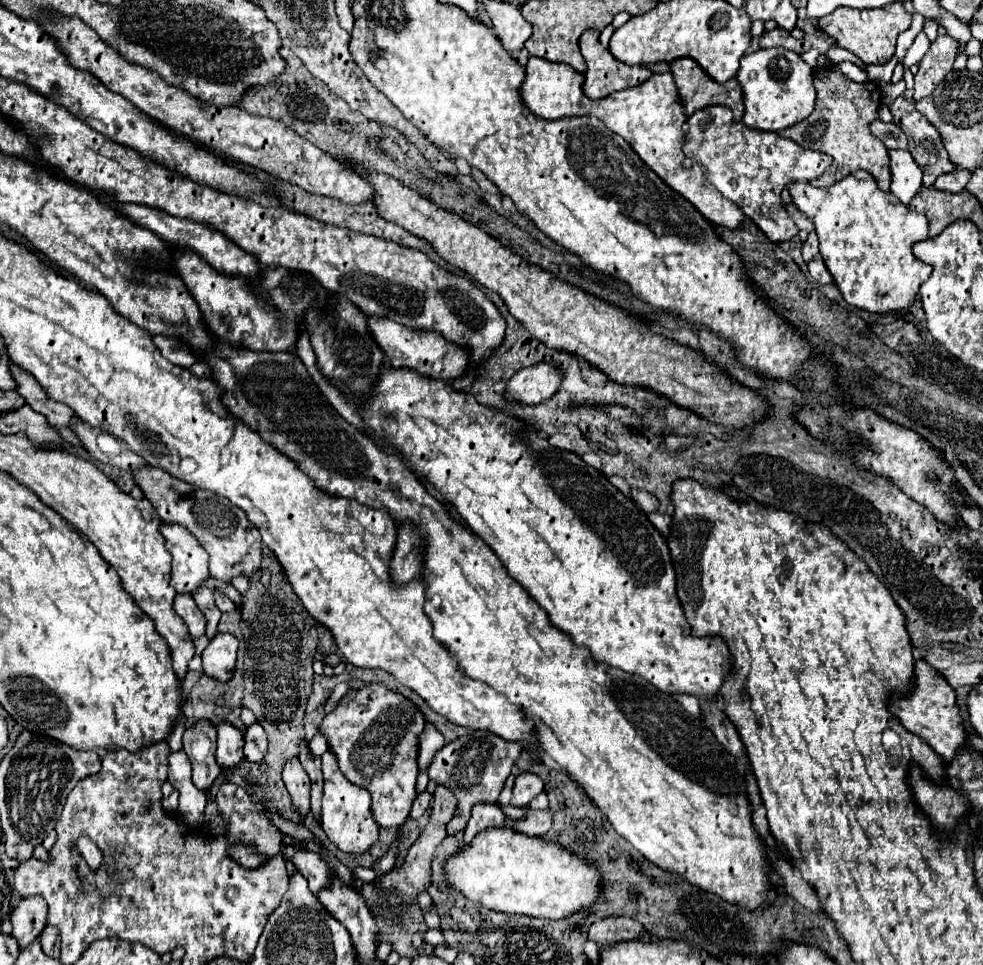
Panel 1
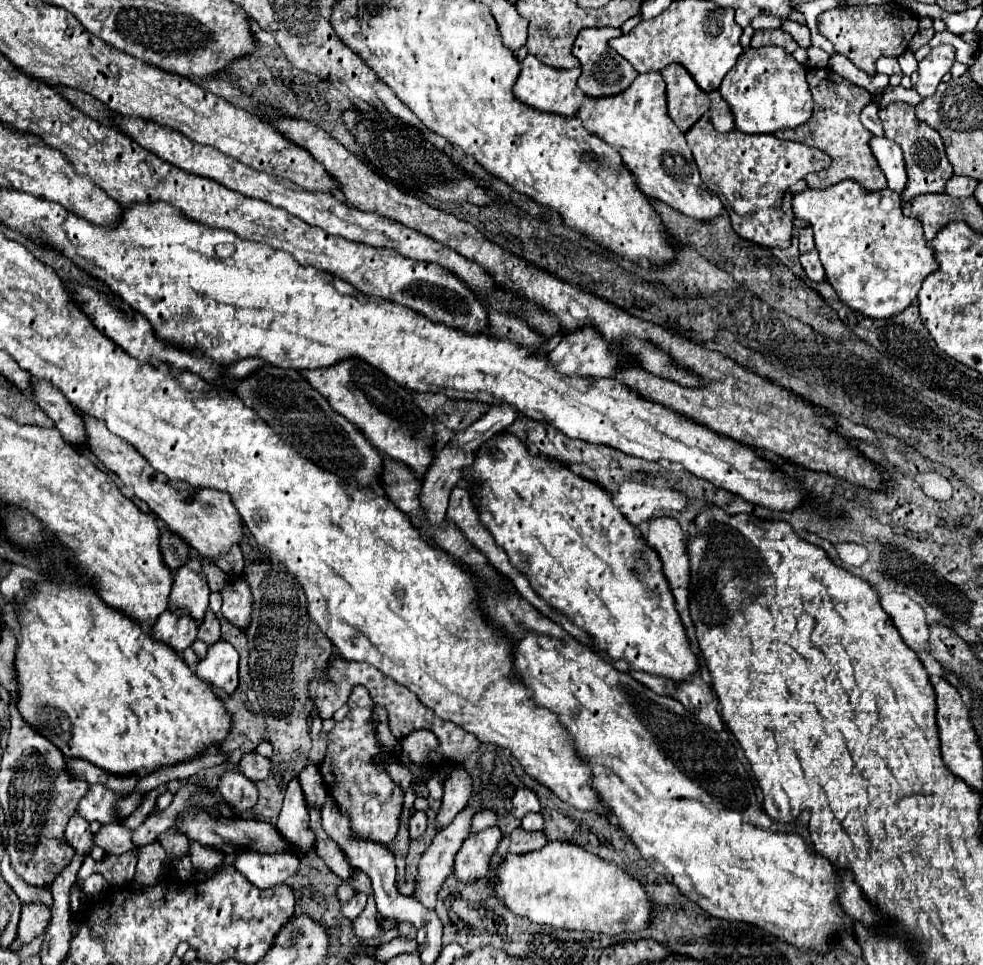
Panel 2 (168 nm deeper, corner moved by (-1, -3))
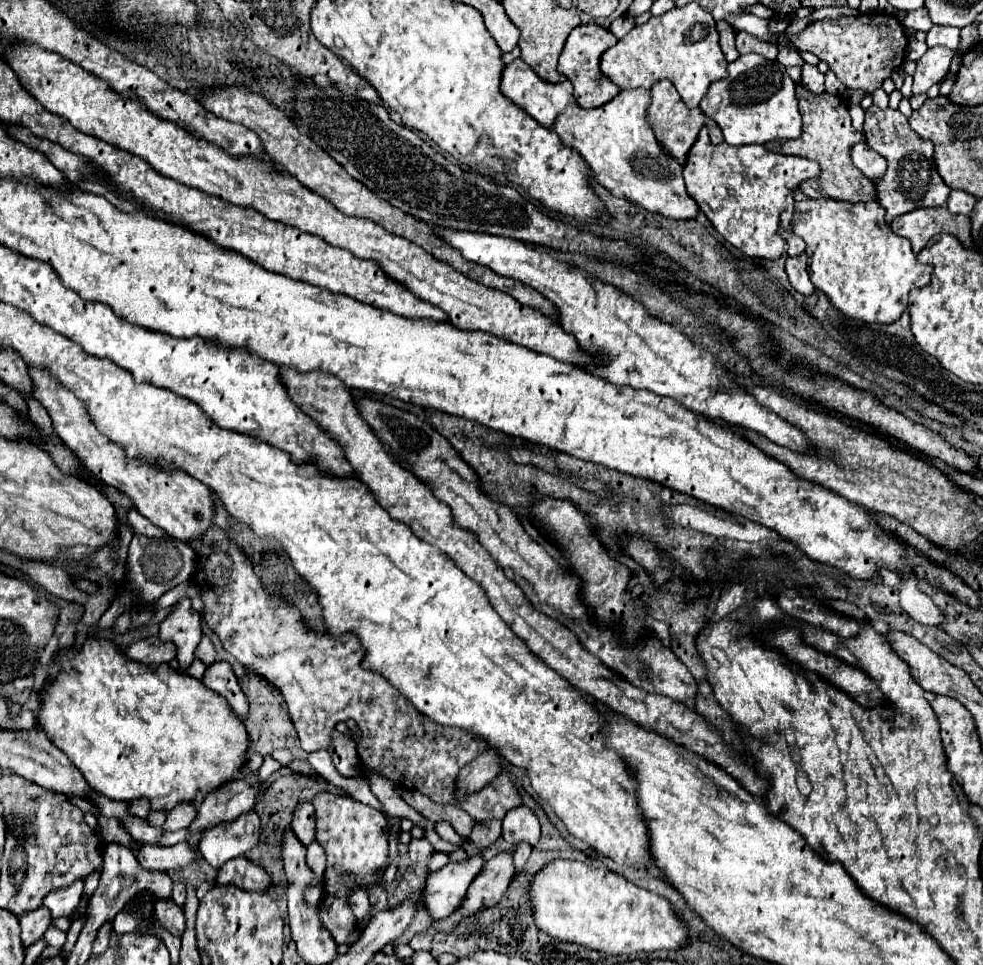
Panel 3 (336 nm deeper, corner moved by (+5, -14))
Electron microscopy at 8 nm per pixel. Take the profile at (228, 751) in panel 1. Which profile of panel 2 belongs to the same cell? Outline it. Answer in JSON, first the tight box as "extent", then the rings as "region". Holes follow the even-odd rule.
{"extent":[219,768,257,816],"region":[[[237,768],[223,774],[219,782],[219,792],[225,802],[235,810],[235,816],[249,812],[257,804],[257,788],[251,780],[247,780]]]}

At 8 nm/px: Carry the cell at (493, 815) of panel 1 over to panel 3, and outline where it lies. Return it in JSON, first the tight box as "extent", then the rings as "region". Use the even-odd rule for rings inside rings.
{"extent":[423,855,483,919],"region":[[[467,855],[463,861],[449,861],[443,869],[431,873],[427,877],[425,889],[423,889],[423,903],[433,919],[443,919],[455,913],[473,879],[483,867],[483,855]]]}

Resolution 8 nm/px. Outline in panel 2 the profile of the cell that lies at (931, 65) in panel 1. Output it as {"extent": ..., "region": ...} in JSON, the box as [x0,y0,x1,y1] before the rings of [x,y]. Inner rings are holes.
{"extent":[915,44,955,98],"region":[[[939,44],[931,48],[931,52],[919,62],[919,80],[915,84],[915,90],[927,98],[933,96],[937,84],[943,80],[943,76],[951,70],[955,62],[955,48],[947,44]]]}

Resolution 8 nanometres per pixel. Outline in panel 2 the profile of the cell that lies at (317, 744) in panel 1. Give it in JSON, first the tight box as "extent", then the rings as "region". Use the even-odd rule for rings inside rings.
{"extent":[299,764,327,808],"region":[[[307,764],[303,768],[303,772],[299,774],[299,784],[301,784],[303,796],[307,800],[307,806],[309,808],[323,808],[325,798],[327,798],[327,790],[321,780],[319,768],[315,764]]]}

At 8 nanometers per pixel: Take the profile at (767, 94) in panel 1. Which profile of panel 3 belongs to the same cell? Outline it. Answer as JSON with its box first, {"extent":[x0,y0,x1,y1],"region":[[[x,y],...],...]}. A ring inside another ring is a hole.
{"extent":[699,53,801,145],"region":[[[749,53],[729,63],[727,73],[725,79],[711,85],[711,93],[707,93],[699,105],[703,113],[721,127],[727,145],[763,145],[773,139],[795,139],[801,135],[795,83],[779,61]]]}

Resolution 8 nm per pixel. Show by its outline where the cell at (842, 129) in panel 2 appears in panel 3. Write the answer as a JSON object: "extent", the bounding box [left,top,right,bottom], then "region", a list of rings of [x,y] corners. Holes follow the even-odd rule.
{"extent":[765,85,877,201],"region":[[[797,85],[799,109],[803,115],[803,135],[791,141],[769,141],[765,147],[775,153],[799,155],[813,159],[821,165],[821,175],[817,179],[809,179],[801,185],[807,197],[831,197],[843,201],[871,201],[877,199],[877,189],[871,179],[867,179],[853,163],[851,163],[851,147],[865,141],[865,135],[855,131],[851,125],[847,101],[833,93],[813,93],[805,85]]]}

